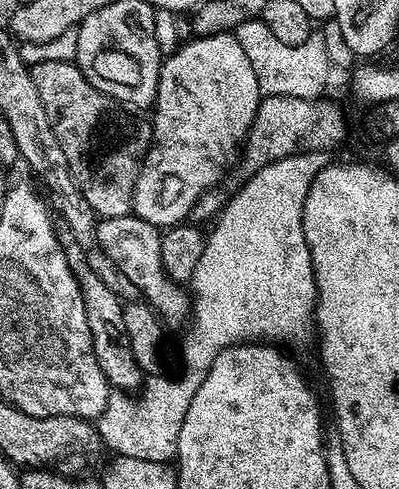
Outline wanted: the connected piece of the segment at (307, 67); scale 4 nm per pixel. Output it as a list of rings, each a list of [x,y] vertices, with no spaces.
[[[253,19],[235,28],[233,34],[253,65],[257,85],[263,95],[318,99],[324,94],[323,86],[326,85],[327,74],[331,71],[331,59],[327,56],[327,43],[319,33],[312,33],[305,45],[281,45],[281,41],[273,37],[273,33],[260,19]]]

